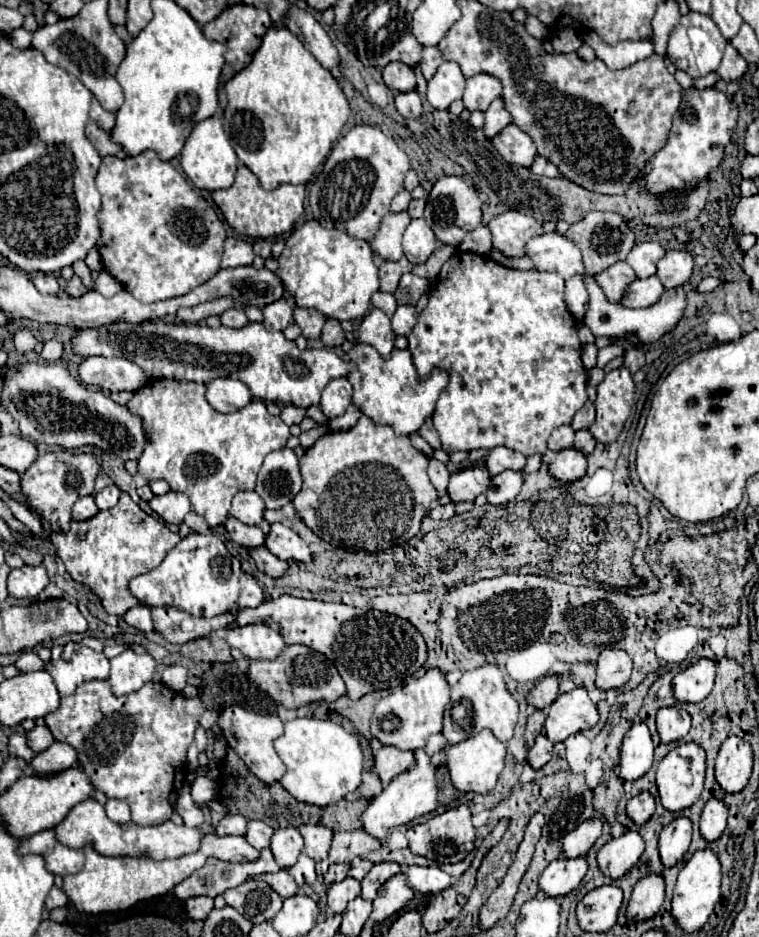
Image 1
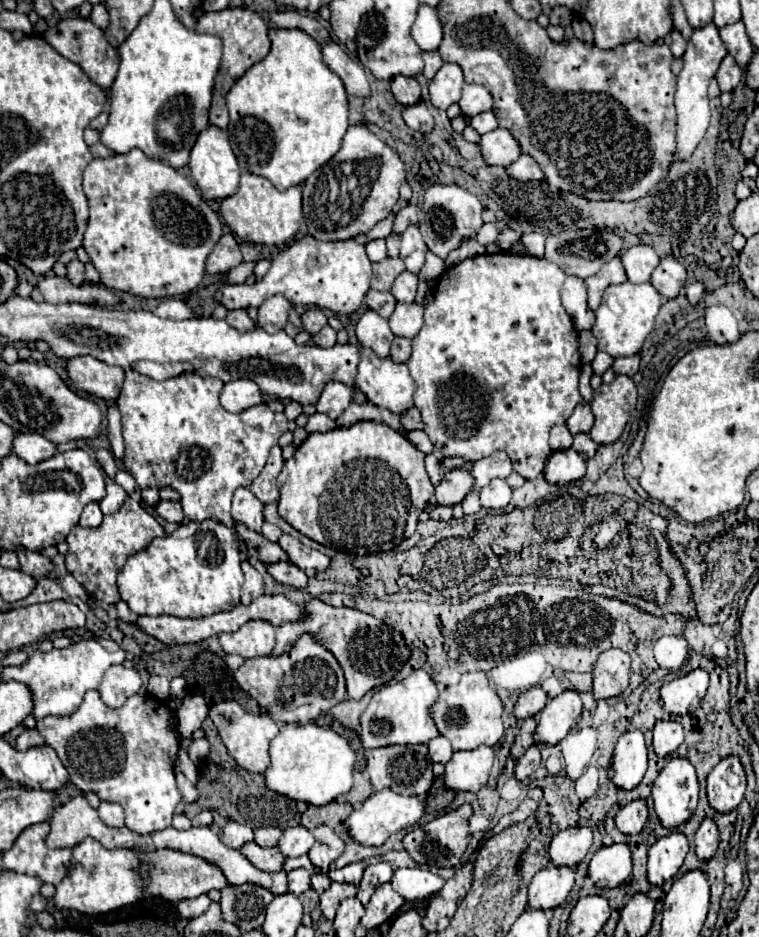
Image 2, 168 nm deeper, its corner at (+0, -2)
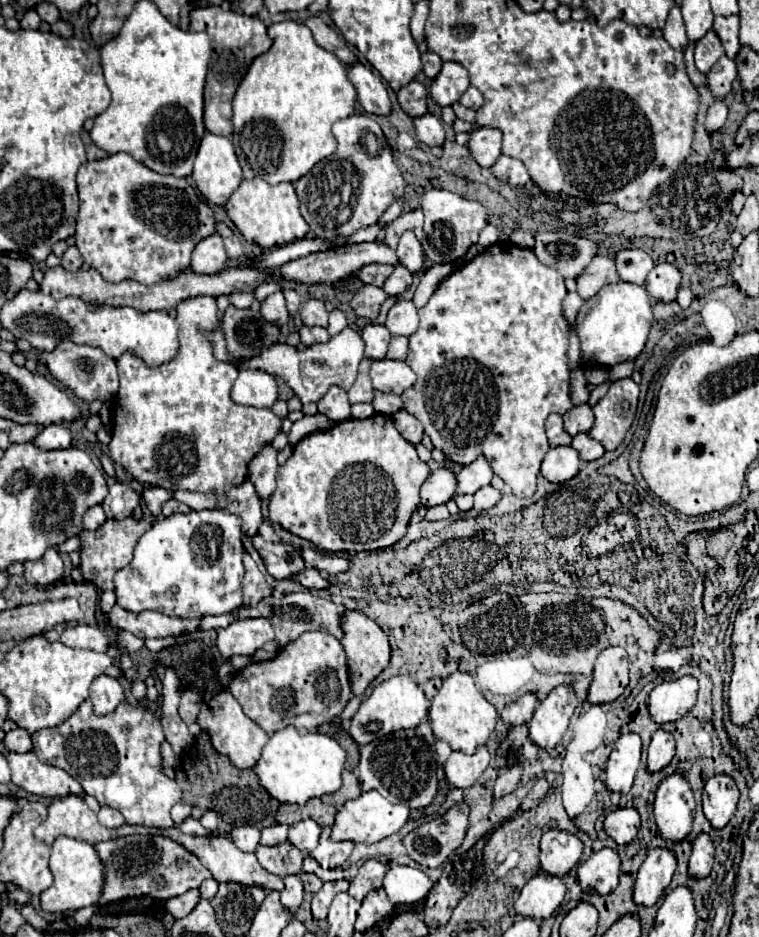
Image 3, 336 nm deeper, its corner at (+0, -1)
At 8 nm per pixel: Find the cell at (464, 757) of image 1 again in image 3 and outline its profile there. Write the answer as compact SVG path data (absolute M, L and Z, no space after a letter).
M478 747L474 755L466 755L460 751L452 751L446 761L446 779L454 787L472 787L478 777L486 771L490 763L490 753L486 747Z

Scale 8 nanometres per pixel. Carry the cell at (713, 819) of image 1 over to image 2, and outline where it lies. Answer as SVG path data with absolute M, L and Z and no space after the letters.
M706 818L698 832L696 832L696 856L700 860L710 860L714 854L716 854L716 848L718 848L718 828L714 824L712 818Z

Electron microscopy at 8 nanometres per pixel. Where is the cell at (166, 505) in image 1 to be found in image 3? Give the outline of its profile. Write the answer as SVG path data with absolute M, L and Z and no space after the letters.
M170 499L170 501L166 501L164 507L162 507L162 515L164 515L164 517L170 517L170 515L174 515L174 513L190 513L190 507L186 507L184 503L180 503L180 501L176 501L176 499Z

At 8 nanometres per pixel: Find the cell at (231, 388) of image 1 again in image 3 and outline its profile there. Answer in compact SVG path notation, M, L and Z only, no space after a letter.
M240 371L232 387L232 401L252 407L272 407L278 399L276 379L262 371Z

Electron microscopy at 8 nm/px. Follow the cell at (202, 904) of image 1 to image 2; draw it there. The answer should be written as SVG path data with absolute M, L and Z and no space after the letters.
M204 894L204 896L198 896L198 898L192 898L192 900L180 900L176 904L178 912L182 918L190 920L190 918L196 918L200 916L208 906L210 906L210 898Z

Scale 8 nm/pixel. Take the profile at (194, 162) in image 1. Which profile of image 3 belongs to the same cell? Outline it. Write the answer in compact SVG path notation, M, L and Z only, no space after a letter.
M204 135L196 153L192 179L210 203L224 205L230 199L242 181L242 167L228 137Z

